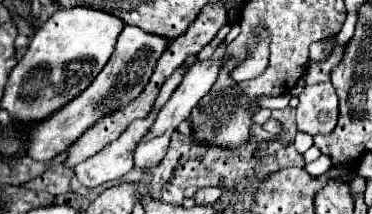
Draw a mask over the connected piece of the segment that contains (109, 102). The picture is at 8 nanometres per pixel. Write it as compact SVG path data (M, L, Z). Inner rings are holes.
M124 26L124 30L118 36L114 54L110 56L104 70L94 78L94 82L70 104L66 104L62 110L54 112L46 122L40 122L34 126L34 130L28 138L28 156L36 162L48 162L60 152L64 152L80 134L84 134L98 118L126 106L130 100L134 100L150 80L150 74L156 68L158 58L166 50L168 40L156 34L148 34L136 26Z

